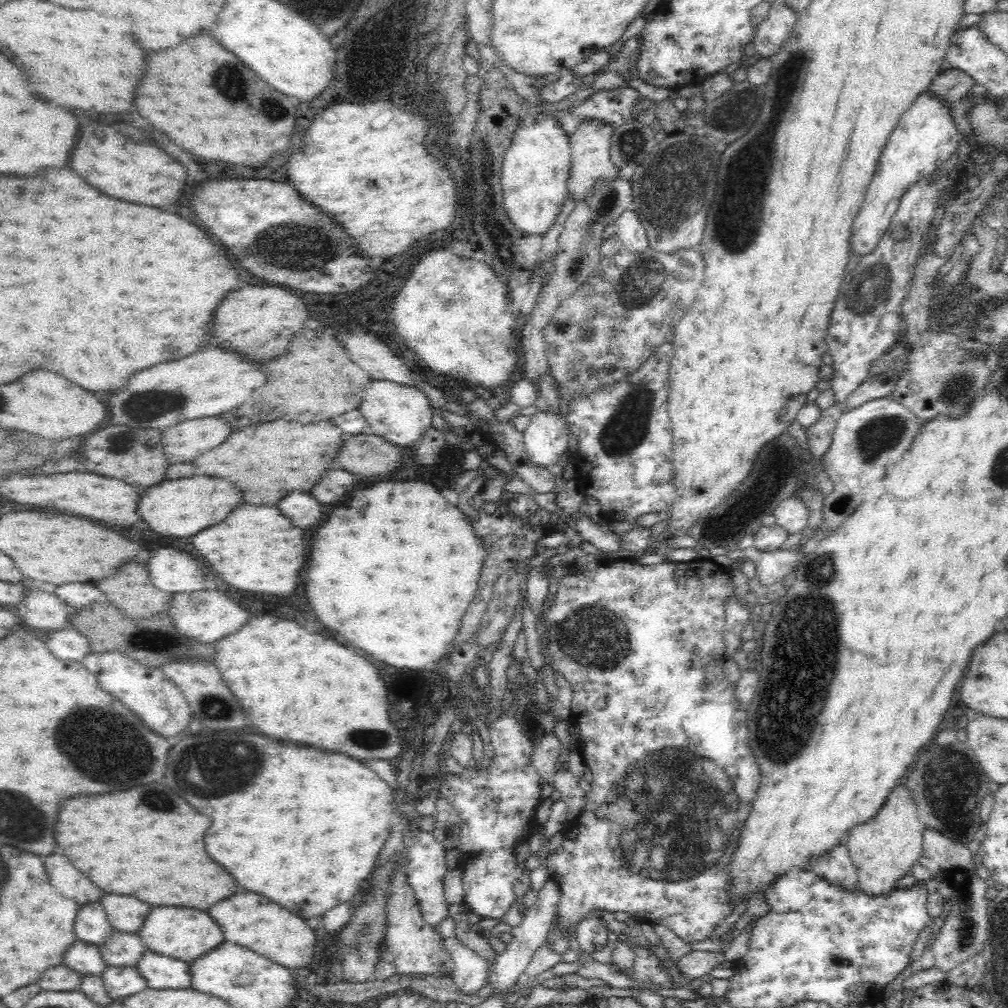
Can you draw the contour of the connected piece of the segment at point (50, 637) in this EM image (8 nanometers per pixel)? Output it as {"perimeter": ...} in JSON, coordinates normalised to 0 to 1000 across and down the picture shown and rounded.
{"perimeter":[[[70,620],[60,623],[58,626],[42,629],[42,635],[46,635],[45,640],[48,641],[50,647],[54,647],[58,643],[58,649],[65,647],[69,655],[79,655],[81,651],[92,646],[87,639],[87,634],[75,627]]]}

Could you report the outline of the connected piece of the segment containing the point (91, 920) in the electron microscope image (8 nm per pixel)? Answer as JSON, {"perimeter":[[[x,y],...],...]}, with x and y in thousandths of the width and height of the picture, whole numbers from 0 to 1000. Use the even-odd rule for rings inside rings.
{"perimeter":[[[97,895],[83,897],[73,911],[73,929],[90,938],[101,936],[113,924],[105,911],[102,899]]]}

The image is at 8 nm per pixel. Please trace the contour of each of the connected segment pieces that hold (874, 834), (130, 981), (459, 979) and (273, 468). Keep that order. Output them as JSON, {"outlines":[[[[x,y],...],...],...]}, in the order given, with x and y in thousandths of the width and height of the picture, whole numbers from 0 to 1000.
{"outlines":[[[[895,778],[887,780],[861,815],[849,817],[841,823],[837,838],[849,862],[849,879],[869,889],[887,882],[889,873],[903,865],[905,858],[910,855],[918,821],[911,811],[911,801],[903,785]]],[[[103,959],[99,969],[104,987],[111,993],[141,984],[146,978],[143,969],[138,967],[134,959]]],[[[442,910],[432,921],[437,933],[439,933],[439,941],[449,954],[446,969],[456,984],[462,987],[482,978],[483,952],[454,932],[450,917],[446,910]]],[[[272,417],[272,419],[264,419],[264,421],[250,421],[238,429],[232,429],[226,433],[226,437],[222,437],[222,440],[218,440],[216,444],[198,450],[196,454],[190,456],[192,462],[192,470],[204,470],[204,472],[218,472],[218,474],[226,474],[234,480],[238,494],[242,500],[250,500],[250,502],[272,502],[280,492],[284,492],[290,486],[306,486],[310,484],[317,472],[321,472],[321,468],[327,464],[329,454],[337,442],[339,437],[343,437],[345,433],[339,431],[333,423],[329,423],[327,419],[317,419],[317,421],[306,421],[300,423],[296,419],[282,419],[282,417]]]]}

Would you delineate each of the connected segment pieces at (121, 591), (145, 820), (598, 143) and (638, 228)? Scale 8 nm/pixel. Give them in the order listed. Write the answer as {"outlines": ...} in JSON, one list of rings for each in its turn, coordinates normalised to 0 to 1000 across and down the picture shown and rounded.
{"outlines":[[[[136,558],[123,559],[119,563],[121,567],[113,569],[111,573],[103,573],[95,581],[99,583],[101,579],[102,595],[108,599],[113,599],[123,606],[127,612],[145,613],[152,609],[166,606],[170,589],[157,585],[148,575],[146,563]]],[[[143,778],[125,786],[63,792],[58,802],[54,835],[69,853],[69,857],[103,885],[135,889],[139,895],[145,895],[149,899],[167,897],[206,903],[210,897],[234,885],[230,869],[226,869],[222,861],[210,855],[202,845],[200,831],[206,819],[208,819],[206,810],[200,810],[194,804],[190,808],[175,808],[173,798],[169,792],[165,792],[165,788],[155,786],[151,778]]],[[[585,119],[577,121],[572,126],[571,132],[565,134],[566,164],[563,179],[563,194],[568,198],[570,203],[589,192],[589,188],[591,188],[589,183],[607,181],[607,179],[614,177],[614,169],[604,154],[607,129],[606,125]]],[[[627,205],[615,212],[610,219],[610,226],[611,233],[621,249],[635,254],[637,250],[643,248],[644,240],[639,225]]]]}

